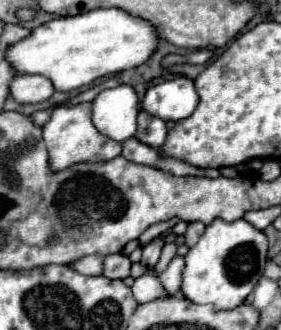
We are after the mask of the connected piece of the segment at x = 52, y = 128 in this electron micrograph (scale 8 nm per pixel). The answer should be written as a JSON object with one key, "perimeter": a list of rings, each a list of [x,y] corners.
{"perimeter":[[[91,103],[59,105],[51,109],[49,121],[43,125],[43,141],[49,153],[49,169],[59,173],[77,163],[107,163],[121,155],[121,143],[101,135],[91,121]]]}

